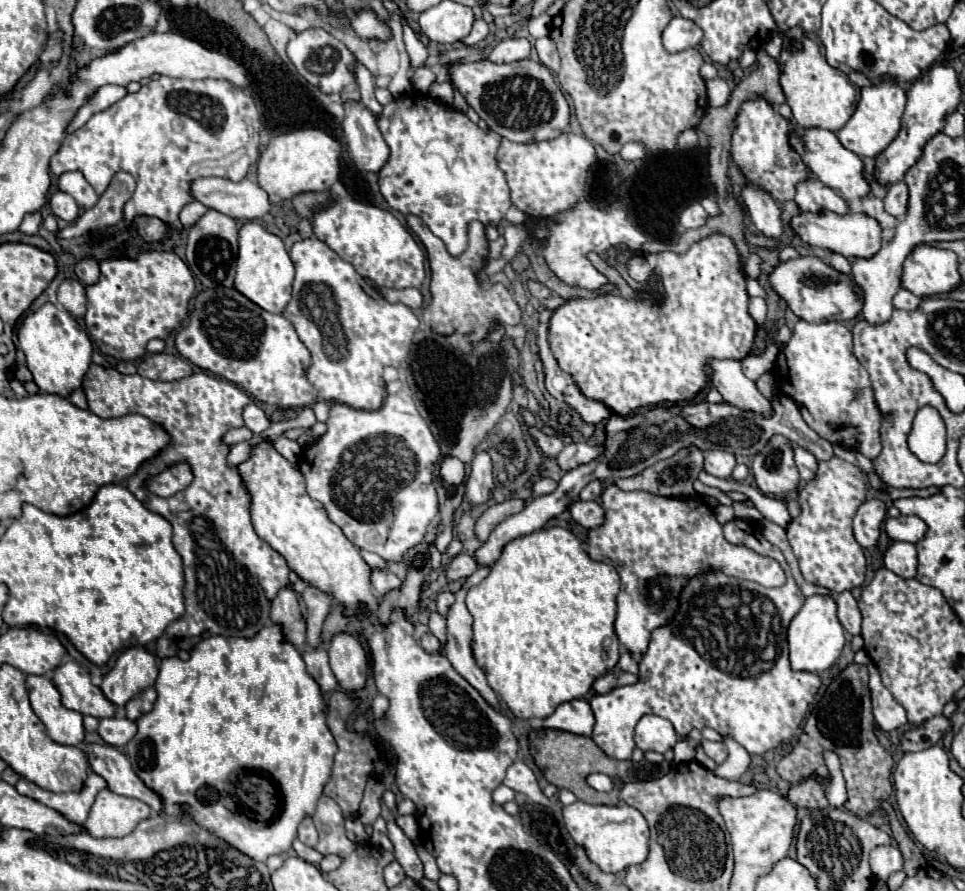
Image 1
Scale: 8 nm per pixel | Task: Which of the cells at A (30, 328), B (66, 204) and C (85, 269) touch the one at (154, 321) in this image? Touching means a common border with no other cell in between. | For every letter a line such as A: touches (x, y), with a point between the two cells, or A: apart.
A: touches (90, 337)
B: apart
C: touches (98, 277)

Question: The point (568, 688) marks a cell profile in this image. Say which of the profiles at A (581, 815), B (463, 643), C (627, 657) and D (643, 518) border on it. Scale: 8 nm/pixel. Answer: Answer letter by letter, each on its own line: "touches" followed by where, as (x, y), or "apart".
A: apart
B: touches (472, 637)
C: touches (619, 658)
D: touches (617, 592)

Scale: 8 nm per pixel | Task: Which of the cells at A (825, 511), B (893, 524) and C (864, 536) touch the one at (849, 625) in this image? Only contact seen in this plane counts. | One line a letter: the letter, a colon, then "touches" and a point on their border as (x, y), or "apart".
A: touches (844, 591)
B: apart
C: apart

